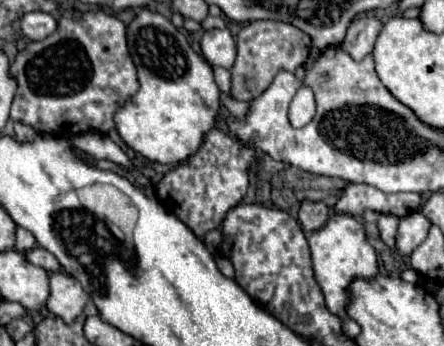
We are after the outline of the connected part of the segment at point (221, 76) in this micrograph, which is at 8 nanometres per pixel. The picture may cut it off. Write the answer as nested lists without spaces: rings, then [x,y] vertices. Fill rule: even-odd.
[[[211,66],[214,72],[215,82],[218,85],[220,91],[230,96],[231,90],[231,78],[230,71],[217,66]]]

